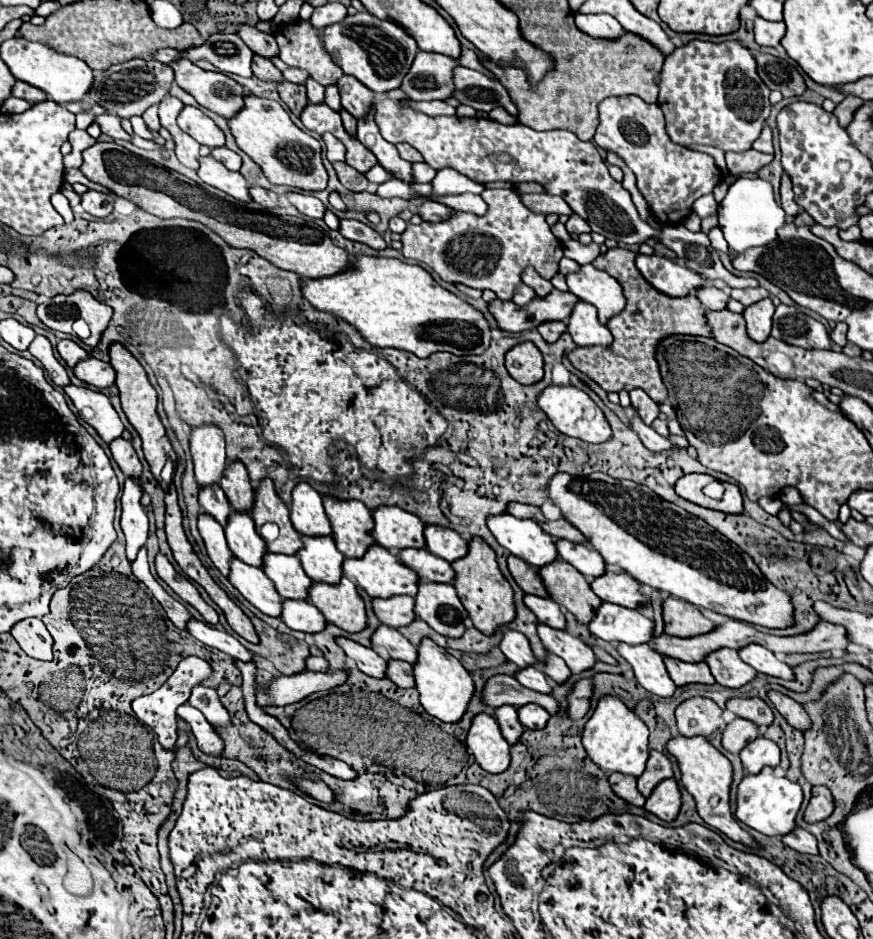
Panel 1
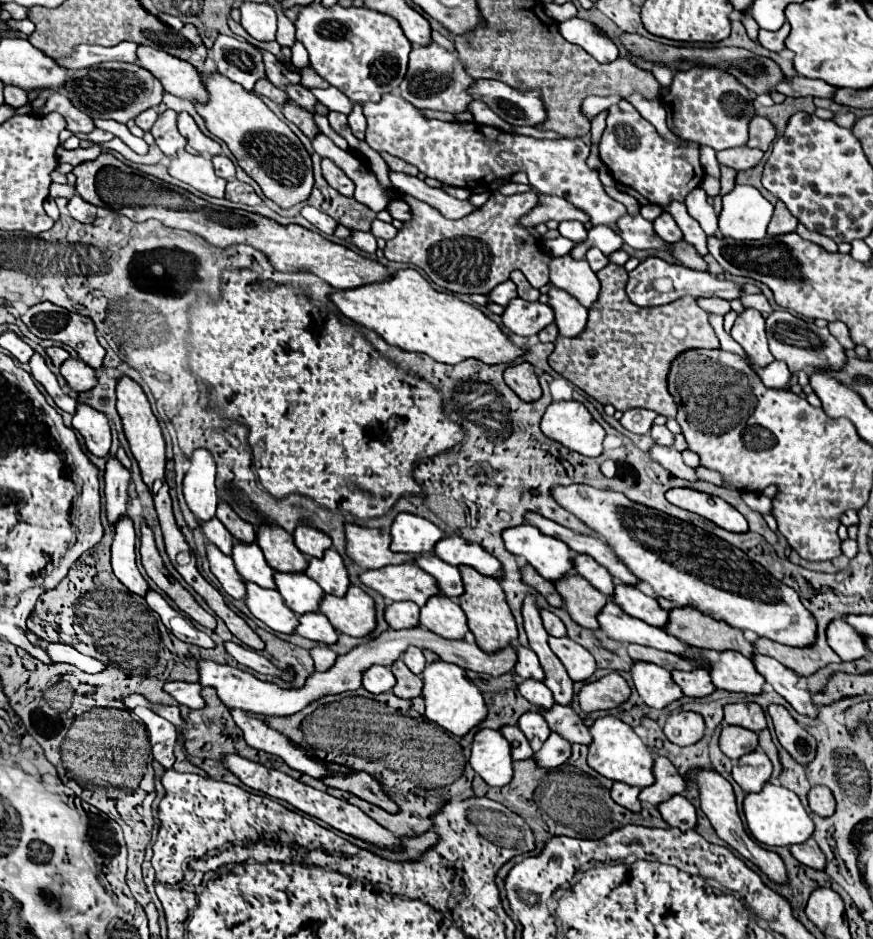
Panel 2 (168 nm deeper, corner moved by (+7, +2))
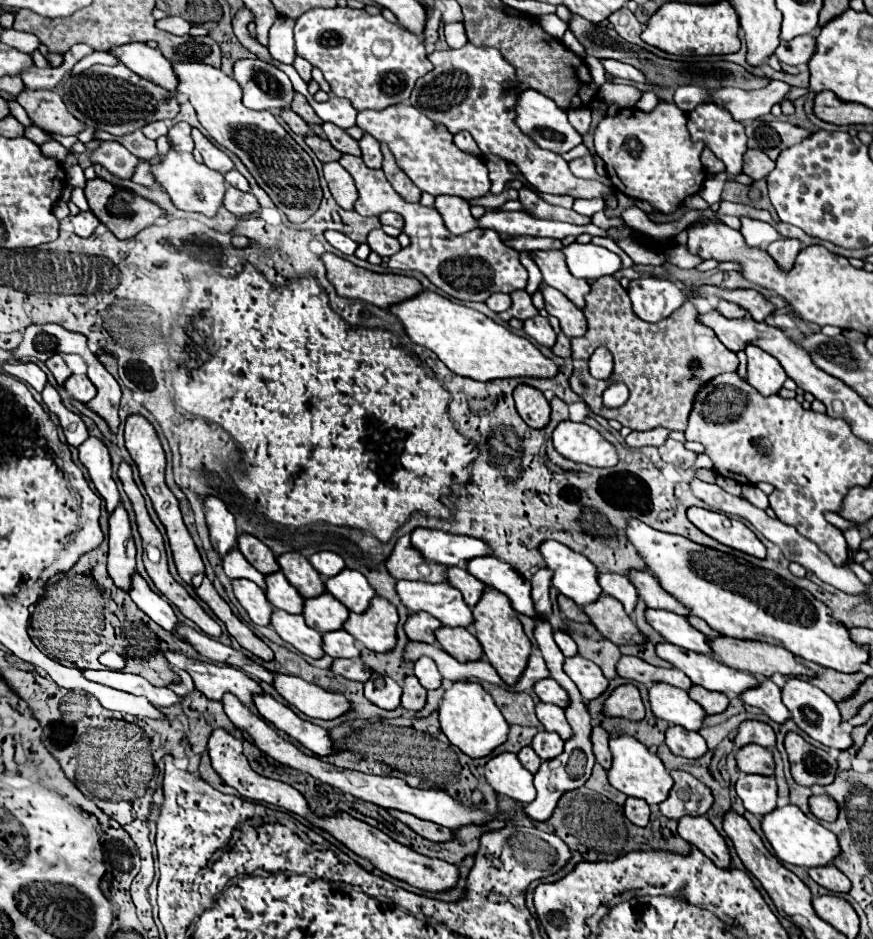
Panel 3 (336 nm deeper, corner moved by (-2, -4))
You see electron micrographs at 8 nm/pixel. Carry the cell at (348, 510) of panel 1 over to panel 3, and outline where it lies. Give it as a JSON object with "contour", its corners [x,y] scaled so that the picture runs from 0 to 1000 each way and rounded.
{"contour":[[[460,570],[444,597],[442,606],[451,617],[477,617],[490,621],[509,621],[511,619],[511,602],[499,602],[497,597],[488,597],[481,589],[470,580],[470,572]]]}

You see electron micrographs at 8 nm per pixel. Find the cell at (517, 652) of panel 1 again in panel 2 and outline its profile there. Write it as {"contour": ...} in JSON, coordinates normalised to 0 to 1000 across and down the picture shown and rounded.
{"contour":[[[592,689],[592,698],[595,698],[595,704],[590,708],[590,717],[597,721],[597,723],[613,723],[613,725],[624,725],[624,715],[620,712],[620,706],[615,702],[615,698],[608,693],[608,691],[601,691],[601,689]]]}

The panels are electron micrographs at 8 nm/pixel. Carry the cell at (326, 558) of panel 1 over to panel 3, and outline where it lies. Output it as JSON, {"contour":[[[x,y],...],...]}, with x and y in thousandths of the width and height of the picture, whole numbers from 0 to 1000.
{"contour":[[[392,606],[385,614],[373,617],[371,623],[392,644],[405,653],[415,653],[428,636],[428,627],[419,614],[405,606]]]}

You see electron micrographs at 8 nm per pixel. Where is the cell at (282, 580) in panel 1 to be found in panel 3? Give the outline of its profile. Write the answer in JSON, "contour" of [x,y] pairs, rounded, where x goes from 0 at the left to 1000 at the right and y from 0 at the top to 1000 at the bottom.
{"contour":[[[376,629],[367,636],[348,638],[346,657],[351,659],[353,668],[367,674],[392,670],[392,663],[399,659],[399,653],[401,651],[394,649],[394,644],[389,644],[389,640],[385,640],[385,636],[380,636]]]}

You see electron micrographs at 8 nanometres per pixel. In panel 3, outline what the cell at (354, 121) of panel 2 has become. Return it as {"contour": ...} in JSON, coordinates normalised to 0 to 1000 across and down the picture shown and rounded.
{"contour":[[[417,142],[412,148],[412,159],[415,159],[415,169],[424,180],[435,180],[438,178],[438,163],[435,163],[435,152],[424,144]]]}

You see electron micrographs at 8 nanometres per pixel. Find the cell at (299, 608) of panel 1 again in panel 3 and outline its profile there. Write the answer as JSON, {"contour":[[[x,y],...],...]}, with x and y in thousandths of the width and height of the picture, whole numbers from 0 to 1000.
{"contour":[[[387,670],[385,674],[371,674],[369,676],[371,683],[371,695],[378,700],[396,700],[396,702],[405,702],[412,698],[412,691],[408,689],[408,683],[401,674],[396,674],[394,670]]]}

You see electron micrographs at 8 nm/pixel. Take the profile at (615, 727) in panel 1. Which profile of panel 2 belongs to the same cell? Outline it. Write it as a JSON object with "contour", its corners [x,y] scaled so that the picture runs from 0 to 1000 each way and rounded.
{"contour":[[[695,761],[695,764],[686,764],[675,778],[679,785],[679,791],[675,796],[675,806],[672,806],[672,813],[677,819],[682,819],[684,823],[688,823],[700,832],[711,832],[732,840],[746,838],[750,834],[750,827],[748,827],[750,806],[718,770]]]}

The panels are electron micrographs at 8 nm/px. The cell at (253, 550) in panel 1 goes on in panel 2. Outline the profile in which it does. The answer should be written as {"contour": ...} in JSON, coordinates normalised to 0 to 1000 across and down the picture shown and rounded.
{"contour":[[[269,578],[267,597],[281,619],[288,619],[288,621],[292,621],[297,625],[306,625],[306,627],[317,627],[315,614],[313,614],[315,608],[304,597],[301,587],[297,585],[294,578],[290,578],[290,580]]]}

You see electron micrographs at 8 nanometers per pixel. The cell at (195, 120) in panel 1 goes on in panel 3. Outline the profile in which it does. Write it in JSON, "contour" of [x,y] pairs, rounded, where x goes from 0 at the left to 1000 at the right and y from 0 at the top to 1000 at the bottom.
{"contour":[[[220,137],[220,148],[222,148],[222,152],[225,152],[225,159],[231,163],[231,167],[234,167],[234,176],[238,176],[241,180],[247,180],[247,182],[252,182],[252,184],[259,184],[259,182],[263,182],[266,178],[268,178],[268,174],[266,174],[266,169],[257,163],[257,161],[252,161],[236,144],[231,144],[227,137]]]}

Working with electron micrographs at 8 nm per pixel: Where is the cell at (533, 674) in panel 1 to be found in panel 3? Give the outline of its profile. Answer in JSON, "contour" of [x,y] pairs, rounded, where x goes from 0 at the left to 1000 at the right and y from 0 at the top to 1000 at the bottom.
{"contour":[[[621,747],[614,749],[614,761],[625,778],[639,781],[646,789],[655,783],[655,776],[646,764],[646,757],[639,751],[623,751]]]}

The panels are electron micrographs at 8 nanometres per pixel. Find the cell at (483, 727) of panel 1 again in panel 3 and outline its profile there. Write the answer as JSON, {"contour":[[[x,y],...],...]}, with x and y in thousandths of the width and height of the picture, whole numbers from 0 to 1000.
{"contour":[[[577,800],[573,804],[566,804],[554,815],[557,832],[564,836],[564,840],[573,847],[580,847],[584,851],[607,855],[614,849],[614,840],[609,836],[609,823],[605,823],[591,802]]]}

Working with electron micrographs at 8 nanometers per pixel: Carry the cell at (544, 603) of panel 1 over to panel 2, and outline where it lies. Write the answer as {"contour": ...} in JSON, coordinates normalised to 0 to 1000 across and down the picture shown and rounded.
{"contour":[[[620,651],[620,657],[622,657],[622,668],[627,670],[629,676],[633,676],[633,678],[647,678],[647,666],[645,666],[645,661],[636,653]]]}

